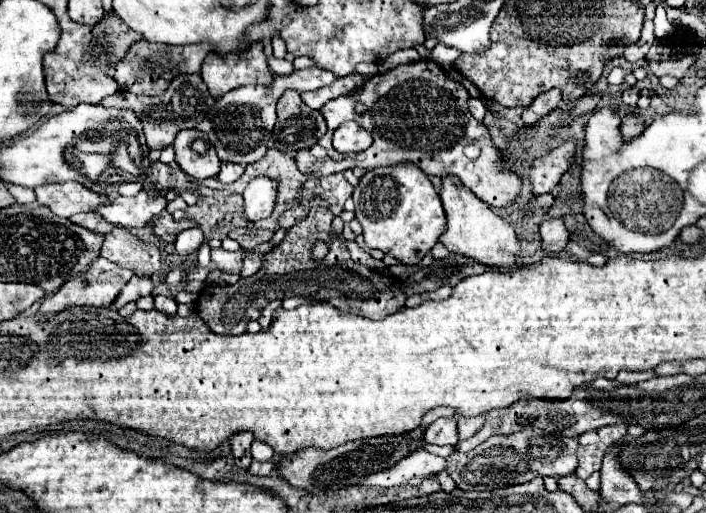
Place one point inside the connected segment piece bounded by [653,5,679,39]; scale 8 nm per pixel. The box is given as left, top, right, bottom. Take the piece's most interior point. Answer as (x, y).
(663, 28)

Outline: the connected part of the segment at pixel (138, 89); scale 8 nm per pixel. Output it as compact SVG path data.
M145 39L137 41L123 61L119 61L113 69L107 69L107 73L119 83L119 89L135 93L135 95L159 95L167 89L169 81L179 73L199 73L201 63L205 55L211 51L209 43L199 45L185 45L185 47L173 47L173 45L161 45L161 43L149 43Z

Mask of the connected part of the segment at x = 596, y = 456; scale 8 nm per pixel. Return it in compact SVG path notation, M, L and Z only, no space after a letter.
M627 425L604 426L597 431L589 431L579 437L581 445L581 459L579 459L579 469L575 471L577 477L587 479L593 471L601 469L601 459L605 455L605 449L625 437Z

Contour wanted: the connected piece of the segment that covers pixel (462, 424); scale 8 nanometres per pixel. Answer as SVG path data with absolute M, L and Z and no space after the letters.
M479 415L479 417L459 417L459 419L457 419L459 437L461 437L461 439L467 439L467 437L475 435L475 433L481 429L483 419L485 419L485 415Z

